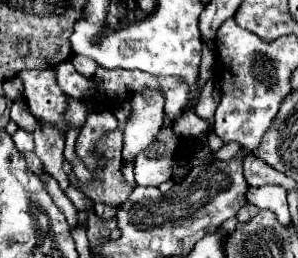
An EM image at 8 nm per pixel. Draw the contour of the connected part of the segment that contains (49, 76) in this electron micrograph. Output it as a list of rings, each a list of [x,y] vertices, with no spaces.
[[[52,68],[50,70],[22,70],[22,74],[18,74],[18,76],[24,82],[24,98],[26,98],[26,104],[28,104],[30,112],[32,112],[32,116],[36,120],[56,124],[56,126],[60,126],[64,130],[66,124],[64,124],[62,114],[66,110],[66,94],[56,84],[56,72]]]

